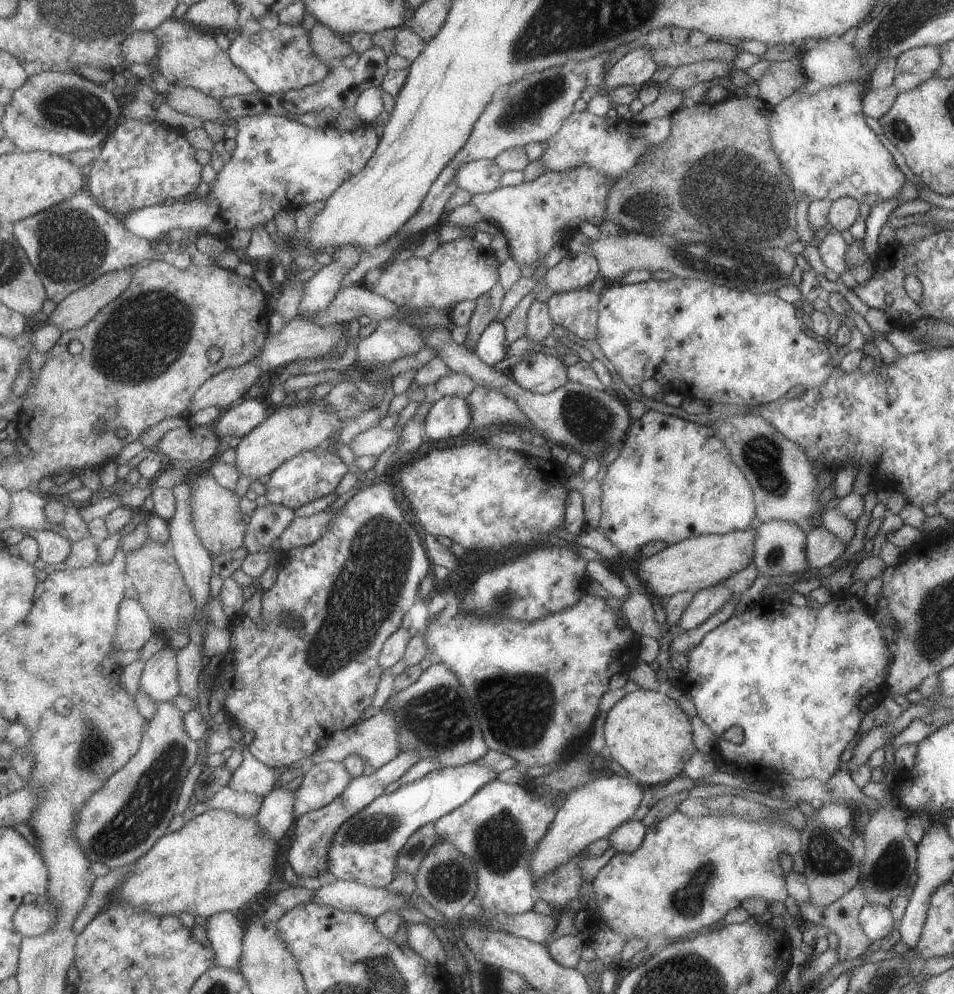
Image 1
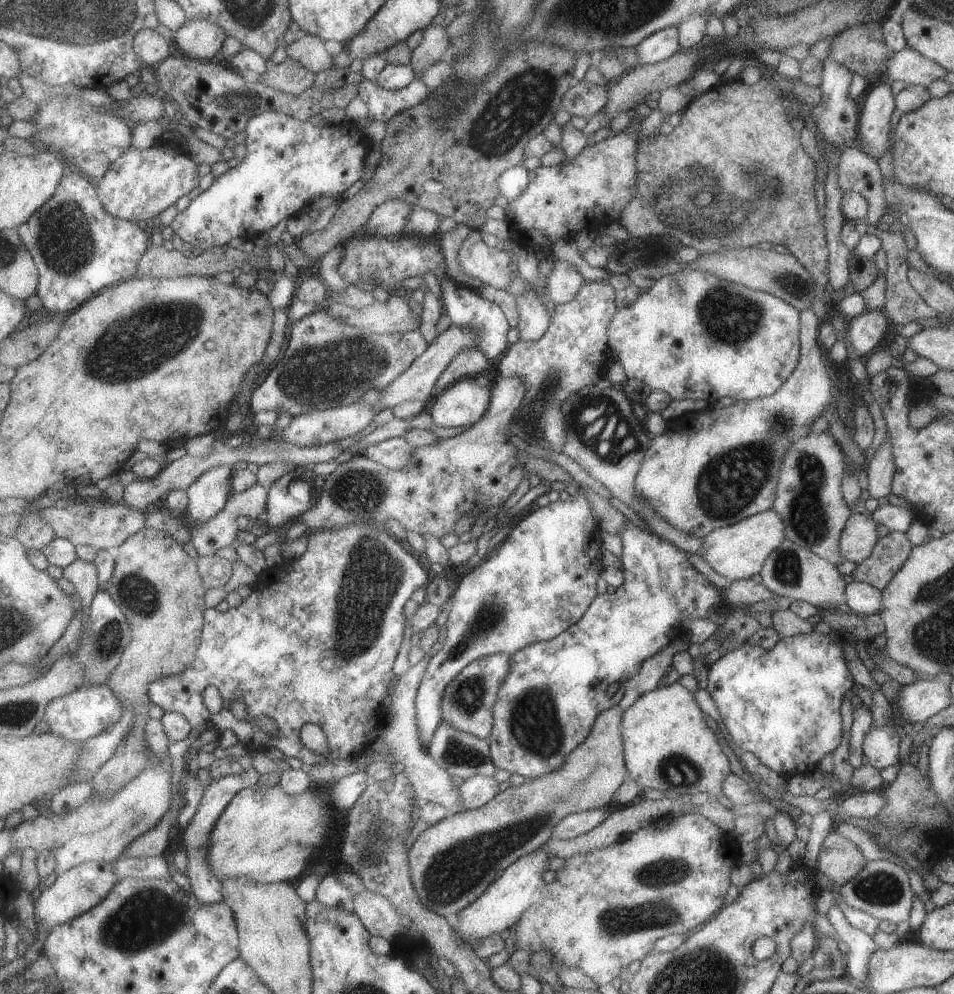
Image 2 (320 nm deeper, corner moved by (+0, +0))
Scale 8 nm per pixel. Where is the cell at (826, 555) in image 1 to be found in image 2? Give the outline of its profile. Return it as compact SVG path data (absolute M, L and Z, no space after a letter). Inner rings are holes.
M852 513L837 540L837 552L844 561L862 562L868 558L877 542L877 525L869 513Z

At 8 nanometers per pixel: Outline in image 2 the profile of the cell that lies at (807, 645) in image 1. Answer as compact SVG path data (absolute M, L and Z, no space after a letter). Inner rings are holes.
M811 631L809 634L795 634L795 636L787 636L787 638L780 637L770 650L762 650L759 646L743 644L730 652L725 652L718 660L713 661L707 666L707 686L705 691L709 693L715 709L717 709L721 719L723 719L723 726L725 727L725 731L728 734L728 738L730 737L731 742L733 742L742 752L750 752L753 754L761 765L777 773L777 775L785 780L798 775L808 775L825 754L833 753L834 749L841 741L842 721L839 710L844 695L854 686L854 680L847 668L845 659L843 658L842 647L841 643L831 640L828 635L823 636L823 634L815 634L815 632Z

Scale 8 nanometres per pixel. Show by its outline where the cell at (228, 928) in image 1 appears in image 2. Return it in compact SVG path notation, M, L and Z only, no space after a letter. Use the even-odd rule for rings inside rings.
M251 767L239 775L227 776L226 778L209 784L194 820L191 821L191 824L189 824L182 835L182 841L186 846L188 858L187 876L190 880L192 892L205 904L213 904L225 900L224 888L222 887L223 882L216 877L213 867L208 861L210 859L210 842L213 829L216 827L217 821L221 818L221 814L232 803L233 797L237 796L241 790L258 785L260 778L261 774L255 768Z

